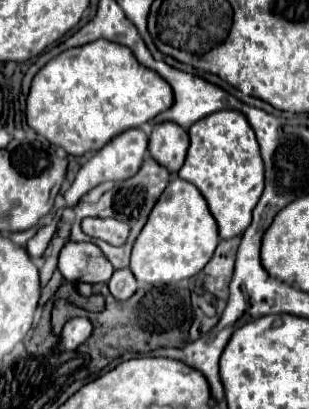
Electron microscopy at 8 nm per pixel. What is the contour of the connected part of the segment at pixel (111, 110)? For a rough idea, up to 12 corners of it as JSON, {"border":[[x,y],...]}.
{"border":[[97,39],[33,77],[27,123],[71,155],[171,105],[129,47]]}

